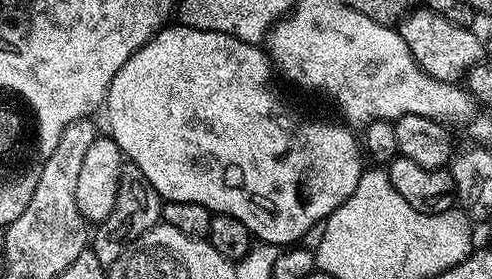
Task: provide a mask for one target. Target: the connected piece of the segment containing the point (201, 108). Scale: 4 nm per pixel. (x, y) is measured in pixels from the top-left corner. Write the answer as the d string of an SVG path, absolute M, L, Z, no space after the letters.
M170 24L158 31L154 37L148 39L146 43L130 57L116 72L112 84L106 93L104 111L106 110L106 122L110 125L109 137L114 139L114 143L122 150L125 161L129 165L140 168L156 188L156 192L166 202L187 202L188 204L200 204L210 210L211 215L227 214L236 216L244 228L250 230L251 235L259 243L274 245L279 248L290 248L302 242L302 237L318 221L324 221L330 214L356 192L356 184L360 180L364 169L364 150L351 127L341 121L321 122L318 118L305 118L302 114L297 114L288 103L282 99L282 94L278 91L278 86L274 83L276 70L270 61L269 53L261 45L245 42L236 36L228 36L224 32L212 32L211 30L201 30L181 24Z

